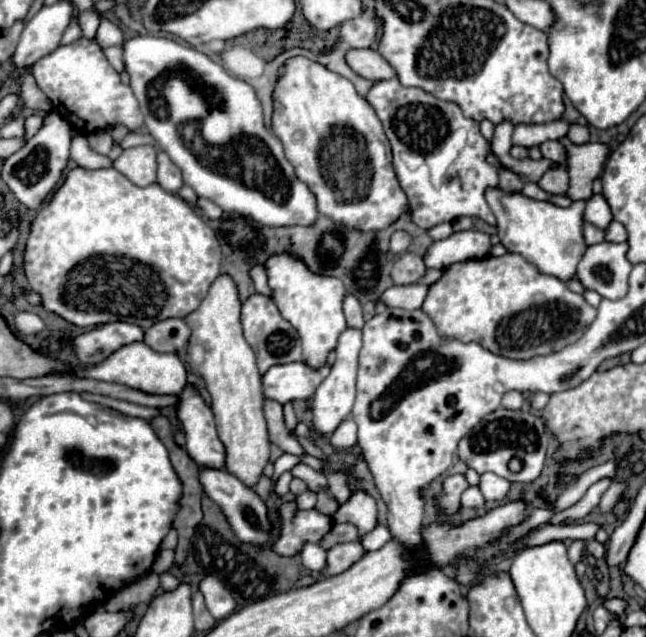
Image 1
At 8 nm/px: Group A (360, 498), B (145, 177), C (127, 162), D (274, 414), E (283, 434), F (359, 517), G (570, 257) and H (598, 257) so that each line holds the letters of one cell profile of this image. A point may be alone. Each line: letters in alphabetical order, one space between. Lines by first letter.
A F
B C
D E
G
H

